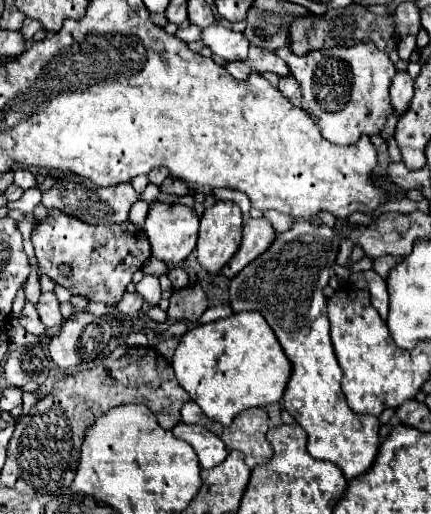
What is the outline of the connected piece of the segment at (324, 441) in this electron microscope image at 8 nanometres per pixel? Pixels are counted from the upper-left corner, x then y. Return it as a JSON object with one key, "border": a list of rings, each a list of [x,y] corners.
{"border":[[[299,220],[293,224],[289,232],[283,232],[277,236],[273,246],[253,260],[249,266],[245,266],[231,282],[229,282],[229,296],[231,296],[231,308],[233,312],[243,310],[259,310],[269,326],[275,330],[285,354],[289,356],[293,364],[291,380],[285,388],[283,406],[285,410],[299,422],[307,432],[307,450],[313,458],[333,462],[341,468],[347,480],[353,480],[361,474],[365,474],[379,450],[379,420],[373,416],[357,416],[353,410],[349,410],[345,396],[341,392],[341,368],[335,360],[331,338],[329,338],[329,320],[325,314],[325,296],[323,288],[329,284],[331,266],[335,266],[335,258],[339,252],[339,234],[329,226],[313,226],[307,220]]]}

